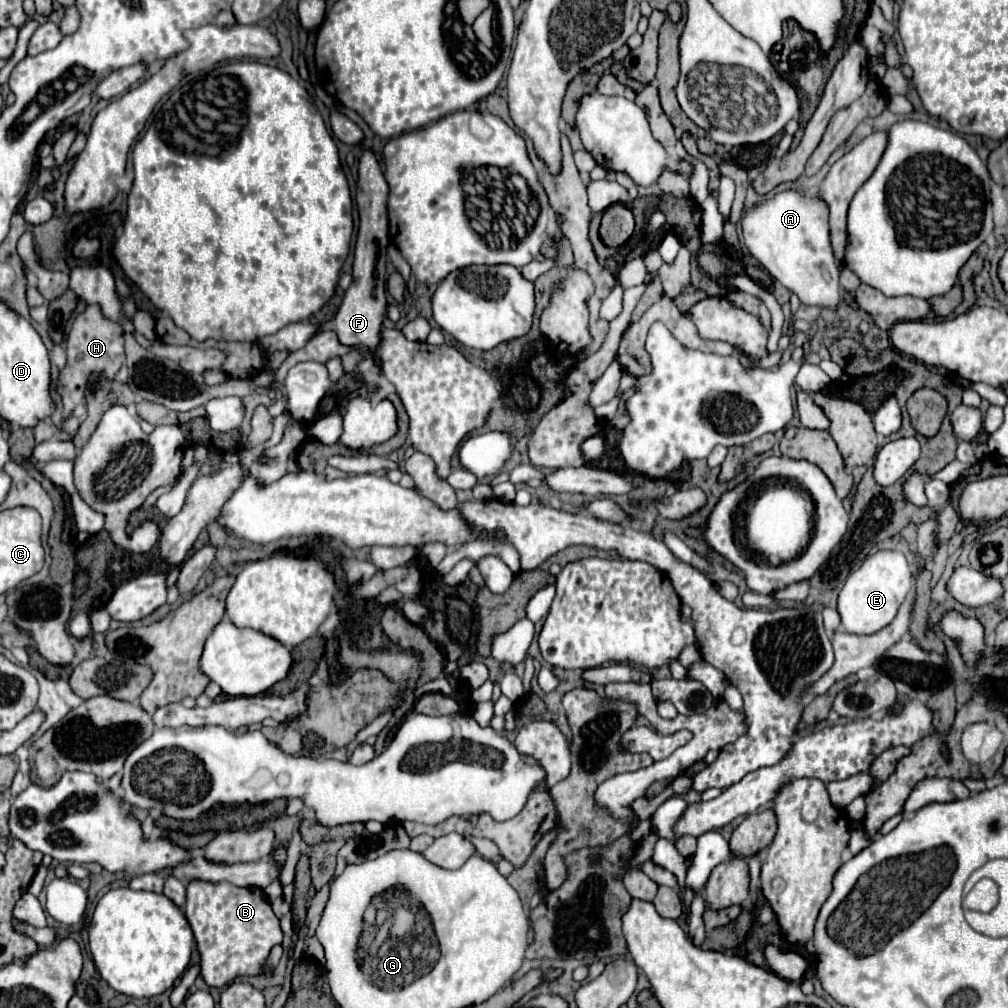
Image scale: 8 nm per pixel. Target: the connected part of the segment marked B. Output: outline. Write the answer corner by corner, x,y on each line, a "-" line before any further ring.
201,882
187,884
185,918
195,934
201,952
201,976
209,986
225,988
235,976
255,976
261,972
269,950
281,944
283,932
279,918
259,888
237,888
229,882

